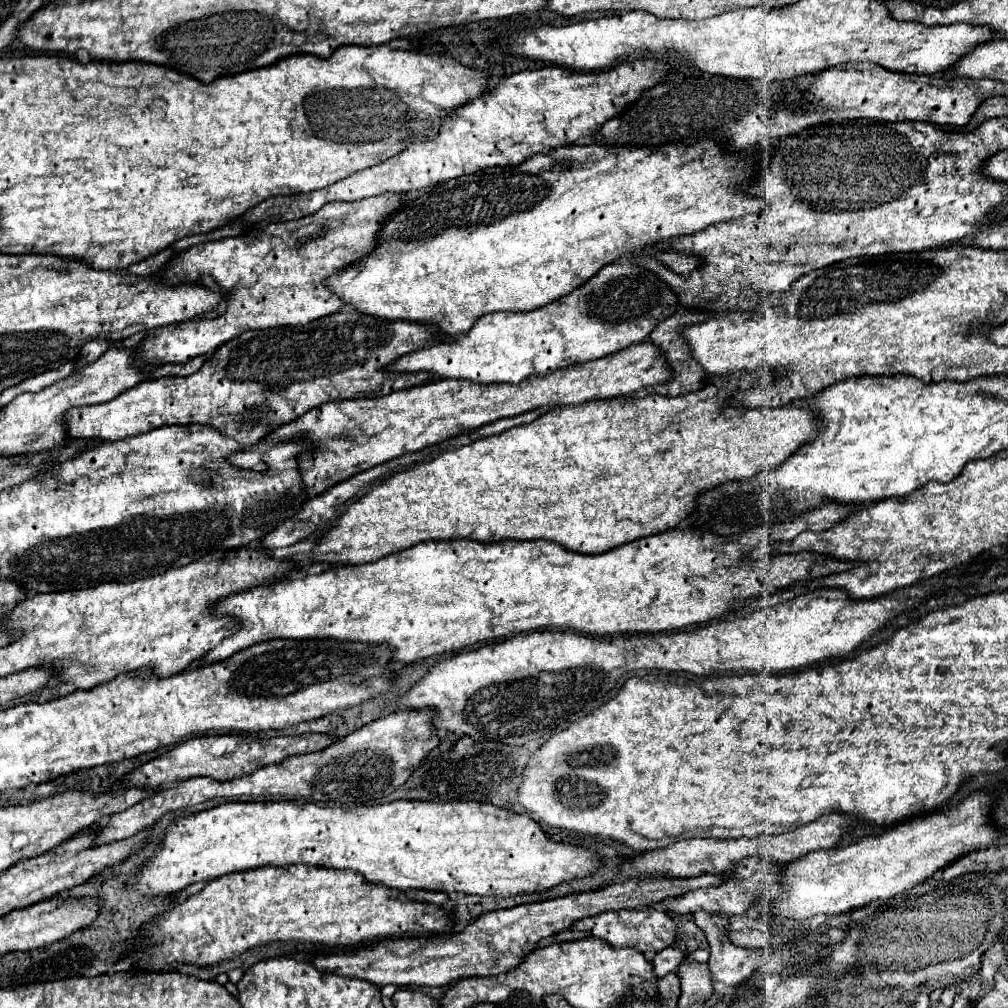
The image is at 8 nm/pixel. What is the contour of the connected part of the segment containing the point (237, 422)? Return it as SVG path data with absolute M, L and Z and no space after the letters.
M351 308L323 316L305 326L283 326L261 332L243 332L241 336L219 346L211 354L211 358L191 376L163 376L157 380L145 380L109 402L97 406L71 408L65 414L65 432L69 440L91 440L91 438L119 440L167 424L183 424L183 426L203 424L213 426L215 430L237 440L243 446L255 446L281 424L293 422L305 412L319 408L327 402L339 402L343 398L355 400L359 396L375 398L389 394L391 390L403 390L425 382L429 378L427 374L391 374L385 372L385 366L397 360L399 356L405 356L409 352L439 342L441 338L433 334L435 330L427 328L425 324L385 322L379 318L363 316Z

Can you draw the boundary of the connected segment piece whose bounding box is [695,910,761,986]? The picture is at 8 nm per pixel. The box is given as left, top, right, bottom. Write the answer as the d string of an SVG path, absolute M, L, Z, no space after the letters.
M695 912L695 924L705 932L709 940L709 972L715 982L723 982L727 986L739 986L749 980L757 968L761 952L745 950L733 946L727 938L727 920L709 912Z

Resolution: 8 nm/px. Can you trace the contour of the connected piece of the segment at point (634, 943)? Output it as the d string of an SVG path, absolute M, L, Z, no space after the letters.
M637 908L637 910L619 910L619 912L603 912L599 916L591 916L587 920L579 920L571 926L571 930L585 932L587 936L599 938L611 948L637 948L639 952L659 952L671 946L677 938L677 926L673 920L657 910L657 908Z

